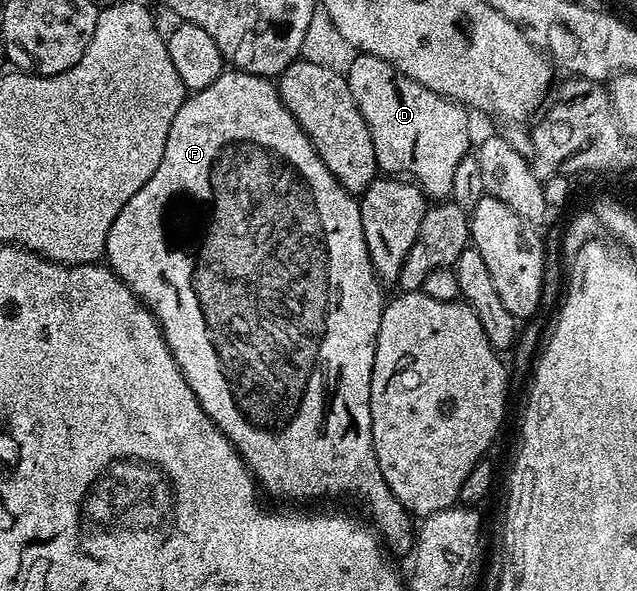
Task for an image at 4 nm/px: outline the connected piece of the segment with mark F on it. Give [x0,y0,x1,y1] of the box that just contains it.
[104,68,413,555]

